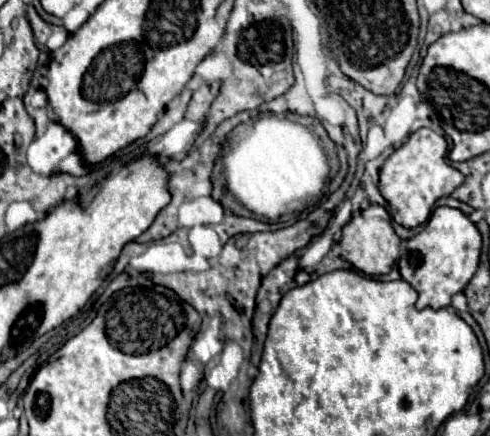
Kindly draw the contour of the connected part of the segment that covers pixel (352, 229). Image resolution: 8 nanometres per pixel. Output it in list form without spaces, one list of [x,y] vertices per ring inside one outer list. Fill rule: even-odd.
[[[371,205],[369,209],[355,215],[345,227],[341,237],[341,257],[349,261],[355,269],[359,269],[365,275],[383,275],[389,273],[395,265],[395,261],[405,254],[406,247],[403,240],[397,237],[397,233],[391,227],[391,217],[385,207]]]

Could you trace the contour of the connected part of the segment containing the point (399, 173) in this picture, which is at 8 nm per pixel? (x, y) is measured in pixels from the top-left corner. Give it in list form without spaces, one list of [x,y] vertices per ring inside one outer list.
[[[419,129],[411,133],[407,143],[393,151],[385,161],[379,173],[379,191],[389,203],[389,213],[393,221],[403,227],[417,227],[425,223],[431,215],[431,209],[439,197],[451,195],[465,177],[449,163],[447,159],[447,141],[443,135],[431,129]]]

